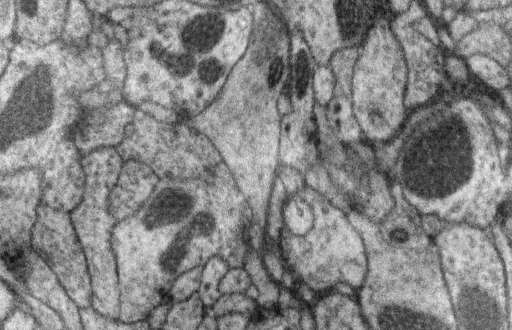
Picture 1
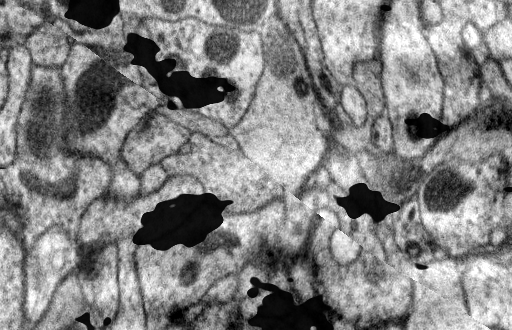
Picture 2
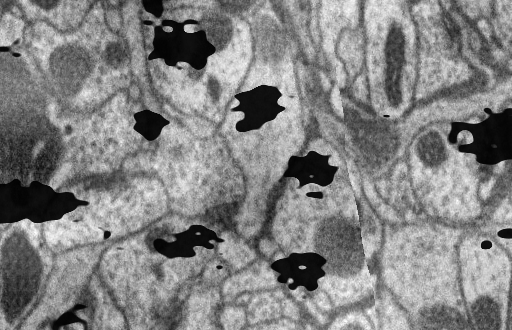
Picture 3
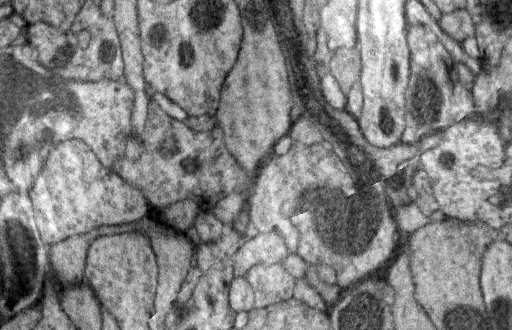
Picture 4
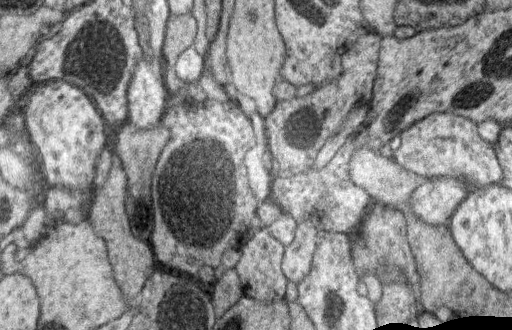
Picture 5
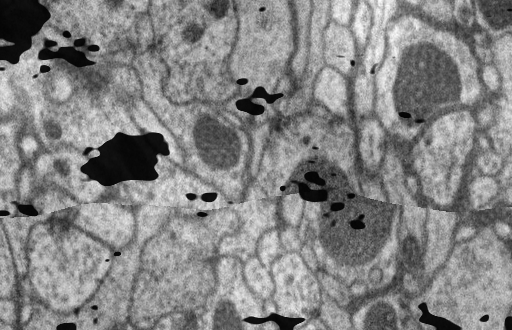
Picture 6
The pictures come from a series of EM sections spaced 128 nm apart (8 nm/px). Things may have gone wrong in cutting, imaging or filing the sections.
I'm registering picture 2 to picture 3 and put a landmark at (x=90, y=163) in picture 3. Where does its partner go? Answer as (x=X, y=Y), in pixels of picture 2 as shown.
(x=130, y=165)

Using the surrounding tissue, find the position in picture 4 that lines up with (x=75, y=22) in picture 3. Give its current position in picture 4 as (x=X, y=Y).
(x=66, y=28)

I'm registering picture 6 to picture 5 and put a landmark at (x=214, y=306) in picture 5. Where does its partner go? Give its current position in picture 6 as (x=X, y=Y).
(x=346, y=325)

